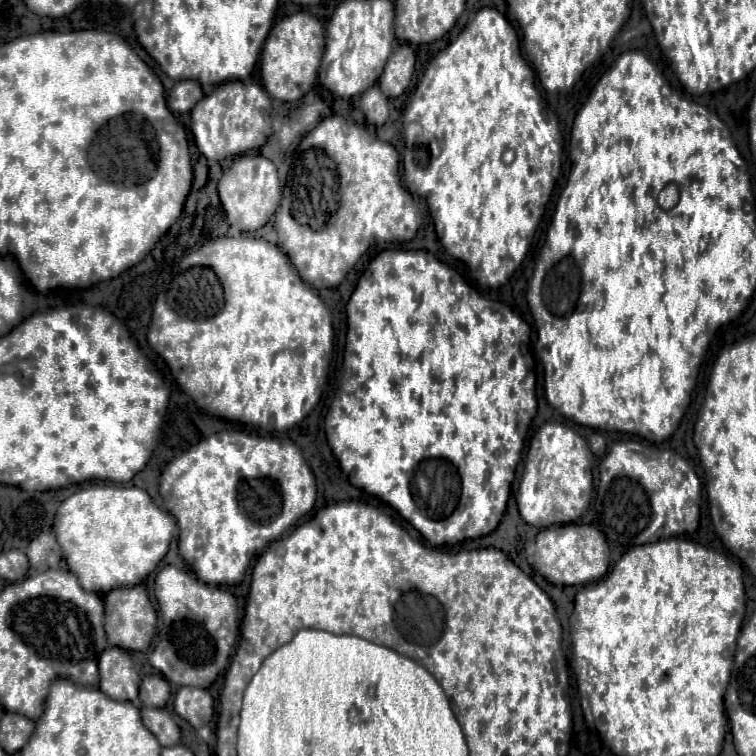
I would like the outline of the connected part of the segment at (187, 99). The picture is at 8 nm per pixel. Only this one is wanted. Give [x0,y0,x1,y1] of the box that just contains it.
[167,80,203,114]

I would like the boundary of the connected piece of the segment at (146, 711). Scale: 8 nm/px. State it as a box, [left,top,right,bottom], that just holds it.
[141,708,181,746]

